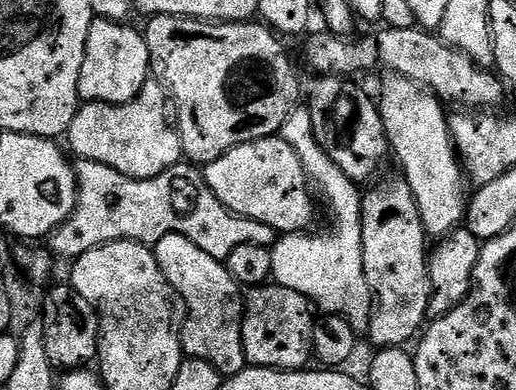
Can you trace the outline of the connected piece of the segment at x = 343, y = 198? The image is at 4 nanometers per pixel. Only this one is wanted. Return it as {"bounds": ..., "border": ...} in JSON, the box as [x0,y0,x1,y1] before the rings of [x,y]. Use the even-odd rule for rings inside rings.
{"bounds":[270,119,373,334],"border":[[[288,119],[283,124],[281,136],[284,141],[297,151],[303,172],[313,186],[314,192],[323,196],[327,209],[331,212],[331,230],[328,233],[311,233],[300,231],[280,236],[270,246],[275,259],[275,270],[271,273],[271,281],[281,287],[289,287],[289,291],[297,291],[305,295],[316,310],[324,309],[324,314],[332,317],[343,317],[343,309],[363,309],[363,325],[355,330],[356,334],[366,334],[371,322],[373,298],[371,288],[365,279],[365,263],[363,262],[363,244],[361,243],[361,223],[363,222],[363,193],[333,159],[315,141],[310,124],[294,125]]]}

